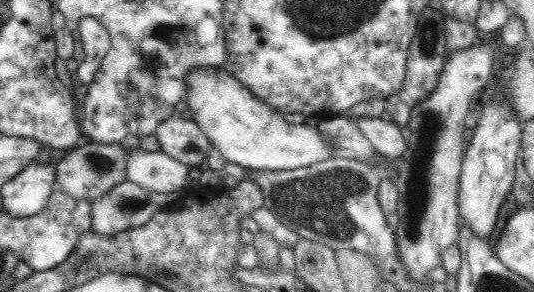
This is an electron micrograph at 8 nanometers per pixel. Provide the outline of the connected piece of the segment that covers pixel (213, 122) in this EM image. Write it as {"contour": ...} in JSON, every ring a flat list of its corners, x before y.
{"contour":[[197,66,186,73,183,81,186,89,185,100,188,103,188,109,191,109,193,113,192,119,209,138,211,145,222,153,226,161,253,170,271,171,307,167,309,164,331,157,332,147,326,139,320,136,316,126,305,122,299,125,289,125,285,121,284,114,255,97,248,87,229,74,223,66]]}

